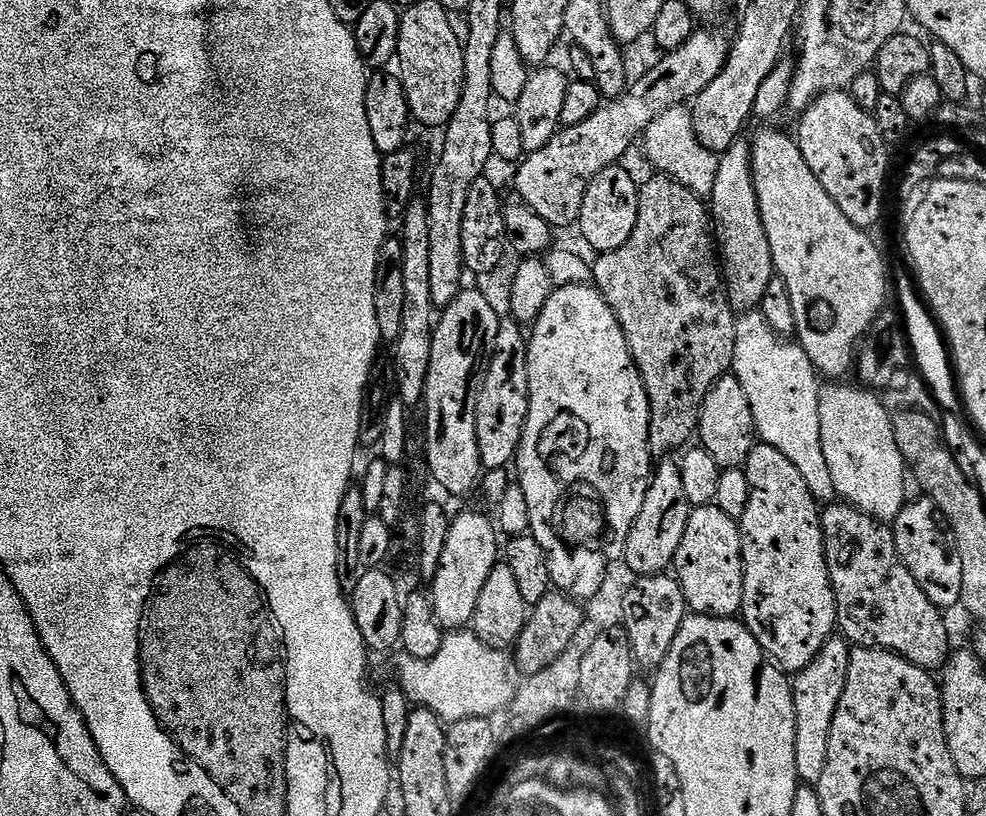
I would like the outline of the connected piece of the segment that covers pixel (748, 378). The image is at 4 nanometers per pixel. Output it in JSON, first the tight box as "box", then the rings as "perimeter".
{"box":[730,310,822,454],"perimeter":[[[749,310],[737,319],[730,372],[742,382],[742,390],[746,390],[746,398],[750,398],[757,437],[774,446],[778,454],[786,454],[788,434],[798,434],[800,428],[796,420],[796,402],[819,402],[822,380],[806,350],[799,343],[783,340],[762,313]]]}

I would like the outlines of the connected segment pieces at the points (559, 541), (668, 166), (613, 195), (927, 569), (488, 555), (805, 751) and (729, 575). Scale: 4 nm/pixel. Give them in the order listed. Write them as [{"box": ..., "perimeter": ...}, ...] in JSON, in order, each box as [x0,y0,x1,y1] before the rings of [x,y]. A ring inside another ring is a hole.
[{"box":[511,278,654,601],"perimeter":[[[546,278],[546,288],[552,288],[552,284],[557,284],[558,289],[552,289],[550,292],[546,292],[546,290],[540,290],[540,292],[538,292],[538,290],[530,290],[530,296],[520,296],[520,310],[515,310],[511,313],[511,317],[521,323],[524,319],[524,314],[526,314],[526,308],[536,308],[536,294],[538,294],[540,300],[542,300],[542,294],[549,295],[546,310],[550,312],[552,312],[552,310],[560,312],[565,306],[570,305],[578,310],[582,305],[588,305],[594,298],[595,310],[593,316],[589,319],[581,318],[578,313],[566,310],[559,318],[559,325],[556,328],[552,326],[540,326],[541,324],[536,324],[531,327],[527,337],[527,368],[530,385],[529,410],[525,428],[521,436],[521,442],[516,452],[514,469],[516,468],[518,472],[518,476],[516,476],[517,483],[520,484],[522,490],[524,490],[524,495],[526,495],[530,522],[529,533],[537,540],[546,553],[553,587],[563,593],[569,594],[573,599],[585,601],[588,599],[589,595],[593,595],[594,592],[597,592],[608,563],[623,559],[626,538],[629,537],[630,530],[633,528],[638,514],[641,513],[642,504],[645,501],[646,494],[649,492],[649,486],[652,483],[652,474],[654,471],[654,456],[648,446],[652,411],[650,410],[648,395],[646,394],[646,386],[640,377],[636,359],[632,356],[632,351],[628,349],[625,332],[622,330],[620,320],[614,314],[612,307],[604,301],[603,296],[598,294],[597,287],[592,284],[573,285],[571,282],[552,282],[552,280],[554,280],[554,278]]]},{"box":[642,106,720,197],"perimeter":[[[684,106],[668,108],[654,122],[650,122],[642,133],[642,145],[648,151],[648,160],[656,167],[657,173],[676,180],[686,186],[695,196],[711,197],[714,181],[718,179],[720,157],[702,146],[694,132],[694,122],[691,111]]]},{"box":[578,167,640,254],"perimeter":[[[620,167],[603,168],[594,179],[588,181],[588,186],[584,189],[578,229],[580,228],[585,242],[596,254],[613,252],[622,247],[630,238],[630,234],[634,234],[634,226],[638,222],[640,209],[638,180]]]},{"box":[894,498,962,610],"perimeter":[[[919,498],[913,502],[905,503],[904,509],[896,516],[894,521],[894,531],[896,533],[896,549],[900,555],[900,560],[910,570],[914,582],[922,586],[926,598],[934,602],[937,608],[949,610],[955,604],[961,603],[960,595],[962,594],[962,558],[956,549],[956,539],[952,536],[952,529],[948,527],[944,515],[940,513],[938,507],[932,500]]]},{"box":[430,510,502,630],"perimeter":[[[466,510],[449,523],[435,580],[430,584],[435,616],[443,629],[462,630],[471,625],[486,580],[500,562],[502,550],[497,544],[497,534],[488,530],[488,518],[480,512]]]},{"box":[791,635,852,786],"perimeter":[[[833,635],[819,654],[791,681],[794,708],[797,711],[797,778],[808,786],[819,785],[822,774],[826,774],[826,758],[830,750],[832,719],[838,710],[842,690],[846,686],[846,674],[850,666],[852,648],[843,635]]]},{"box":[674,506,744,618],"perimeter":[[[696,506],[688,515],[686,534],[674,562],[674,575],[693,613],[732,618],[744,606],[744,545],[740,525],[717,506]]]}]

